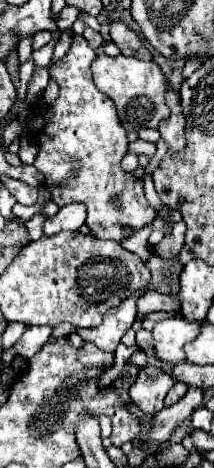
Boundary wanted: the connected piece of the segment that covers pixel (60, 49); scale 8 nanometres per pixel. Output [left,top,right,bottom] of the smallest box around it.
[49,35,71,65]

